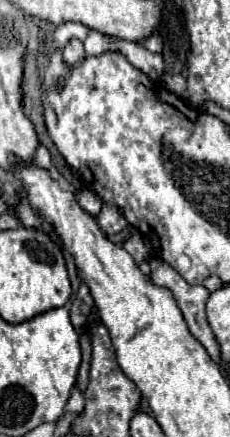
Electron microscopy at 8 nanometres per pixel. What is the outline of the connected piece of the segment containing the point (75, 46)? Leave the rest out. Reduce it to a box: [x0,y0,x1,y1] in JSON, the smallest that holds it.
[63,39,85,67]

